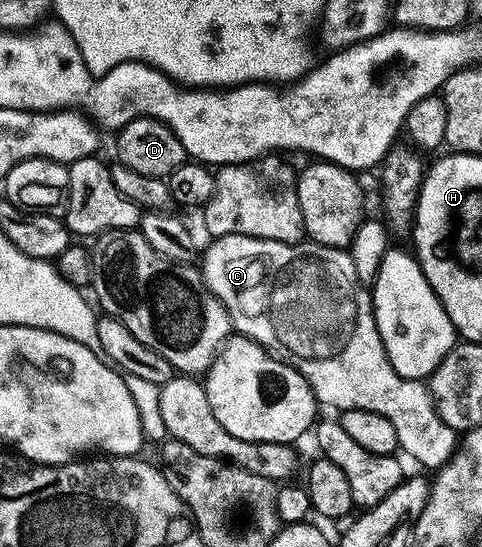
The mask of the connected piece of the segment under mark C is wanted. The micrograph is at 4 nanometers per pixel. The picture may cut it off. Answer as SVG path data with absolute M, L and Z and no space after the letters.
M219 235L212 240L213 243L205 251L205 260L199 263L199 270L205 277L205 284L215 293L215 297L229 312L229 321L232 330L236 334L244 335L246 339L253 339L260 343L274 359L280 359L282 363L289 364L296 369L300 375L309 383L313 390L313 396L317 398L318 404L329 407L337 407L338 412L350 411L351 409L367 409L371 413L383 413L391 425L395 425L397 434L397 446L403 452L406 451L417 463L422 463L425 467L440 469L452 459L454 452L459 447L458 432L452 431L444 421L441 420L437 412L437 406L433 403L433 394L429 392L428 386L420 379L401 379L399 373L391 365L387 353L383 349L383 341L379 337L379 329L375 325L373 316L373 300L371 291L366 284L359 281L359 273L355 273L355 265L351 261L348 250L340 247L324 247L312 241L302 241L299 243L284 243L283 241L267 241L266 239L256 239L246 235Z

